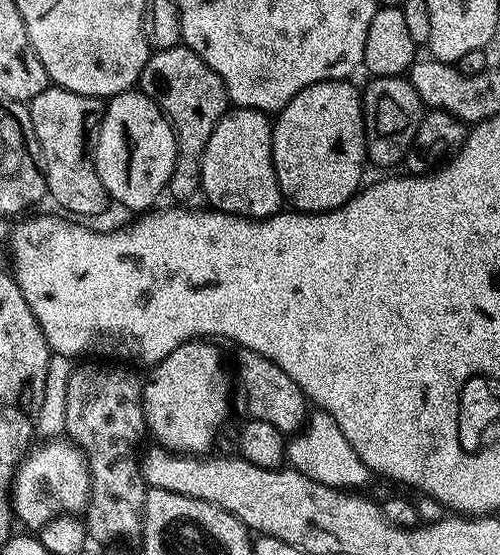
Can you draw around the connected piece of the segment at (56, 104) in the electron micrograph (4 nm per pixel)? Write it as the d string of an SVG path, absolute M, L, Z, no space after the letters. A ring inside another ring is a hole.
M50 85L27 106L35 137L39 141L41 161L45 164L45 189L48 198L53 198L62 207L62 212L73 217L103 214L111 207L111 200L97 172L93 149L97 128L105 116L105 103L95 95L84 95Z

